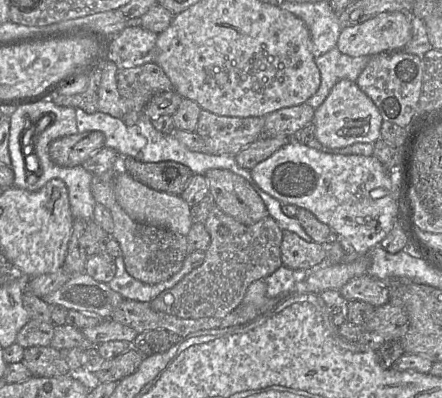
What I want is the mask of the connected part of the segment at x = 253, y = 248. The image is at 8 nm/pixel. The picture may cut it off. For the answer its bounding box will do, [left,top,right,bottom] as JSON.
[150,205,283,320]

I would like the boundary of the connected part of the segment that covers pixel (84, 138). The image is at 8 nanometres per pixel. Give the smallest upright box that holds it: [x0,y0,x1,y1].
[49,131,104,167]

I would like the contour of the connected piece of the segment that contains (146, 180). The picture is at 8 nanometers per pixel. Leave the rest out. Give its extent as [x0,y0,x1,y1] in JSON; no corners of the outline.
[121,157,194,196]

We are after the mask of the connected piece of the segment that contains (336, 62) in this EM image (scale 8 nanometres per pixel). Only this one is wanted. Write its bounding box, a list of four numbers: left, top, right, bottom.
[306,47,371,109]

